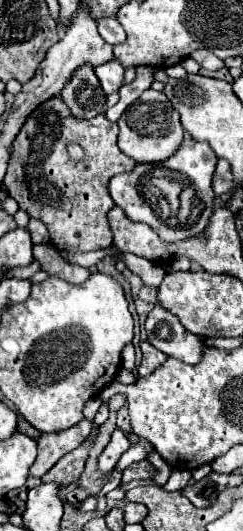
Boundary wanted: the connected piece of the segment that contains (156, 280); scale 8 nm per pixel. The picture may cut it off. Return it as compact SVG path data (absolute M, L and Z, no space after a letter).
M119 254L119 258L123 258L127 268L133 274L137 274L143 280L143 284L147 284L147 286L155 286L157 288L163 282L165 274L167 274L167 270L163 266L153 264L153 262L145 260L145 258L139 258L135 254Z

